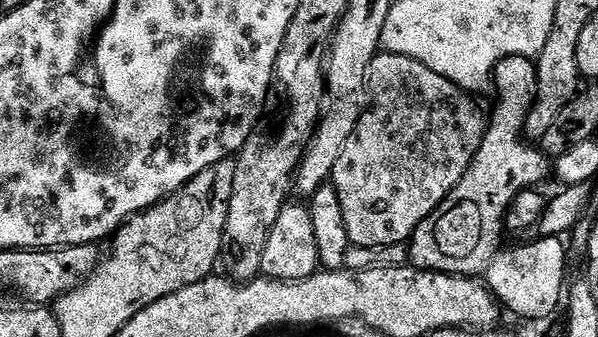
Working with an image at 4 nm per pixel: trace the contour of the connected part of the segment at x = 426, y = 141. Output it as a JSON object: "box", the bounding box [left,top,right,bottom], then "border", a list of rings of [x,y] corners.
{"box":[330,54,486,248],"border":[[[377,54],[370,72],[370,102],[367,104],[364,116],[358,121],[350,141],[346,141],[346,145],[342,149],[342,157],[338,157],[330,180],[330,186],[338,193],[338,201],[342,201],[342,215],[346,217],[346,233],[350,237],[352,246],[378,248],[393,247],[399,243],[407,244],[418,227],[439,212],[444,198],[462,181],[466,169],[470,169],[470,165],[482,145],[486,115],[485,112],[480,112],[480,107],[476,102],[477,100],[467,91],[454,85],[446,77],[434,73],[434,69],[422,65],[422,61],[414,61],[405,55]]]}

